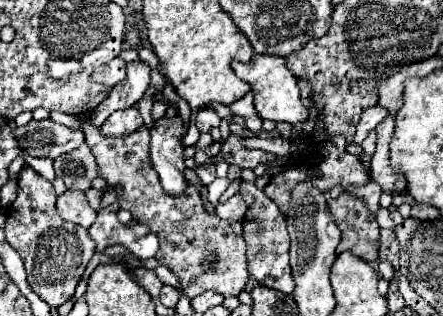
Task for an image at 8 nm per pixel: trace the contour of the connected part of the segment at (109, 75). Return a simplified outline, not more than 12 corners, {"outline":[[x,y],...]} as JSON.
{"outline":[[113,58],[93,80],[115,86],[125,78],[125,60]]}

